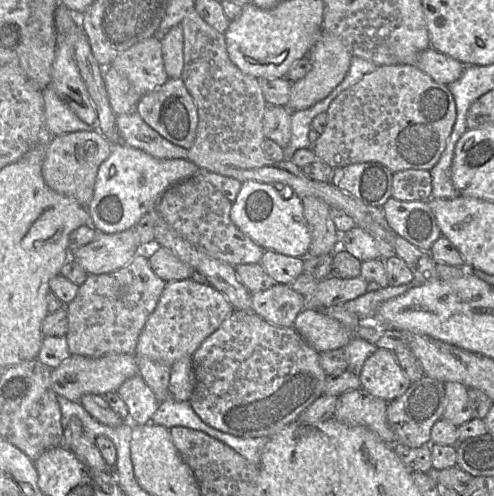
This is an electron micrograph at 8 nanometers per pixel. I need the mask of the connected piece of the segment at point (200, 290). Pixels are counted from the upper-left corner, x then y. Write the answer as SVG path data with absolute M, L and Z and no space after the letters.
M191 278L168 281L140 333L135 355L172 366L183 357L192 357L203 341L233 312L234 308L227 298L210 284Z

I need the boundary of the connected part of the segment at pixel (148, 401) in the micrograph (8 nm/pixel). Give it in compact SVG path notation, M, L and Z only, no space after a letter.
M140 374L126 380L117 393L125 402L128 420L133 424L148 424L161 404Z

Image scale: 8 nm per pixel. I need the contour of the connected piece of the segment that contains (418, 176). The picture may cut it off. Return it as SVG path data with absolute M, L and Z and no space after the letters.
M408 169L393 174L392 198L399 201L428 201L432 197L432 176L428 170Z

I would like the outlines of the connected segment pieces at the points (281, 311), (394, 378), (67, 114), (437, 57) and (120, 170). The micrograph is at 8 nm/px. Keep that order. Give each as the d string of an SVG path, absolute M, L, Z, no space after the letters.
M276 283L270 289L252 293L252 312L270 324L293 327L299 313L305 308L305 297L296 292L291 285Z
M384 348L365 360L359 378L360 388L386 402L403 395L411 385L394 353Z
M52 87L43 90L43 98L45 128L49 137L96 129L96 126L80 120Z
M430 46L418 56L416 66L435 82L444 85L458 80L465 68L458 60Z
M124 142L113 144L110 156L99 166L93 199L87 207L93 226L104 233L135 227L143 215L156 208L168 188L196 176L199 170L189 159L156 158Z

